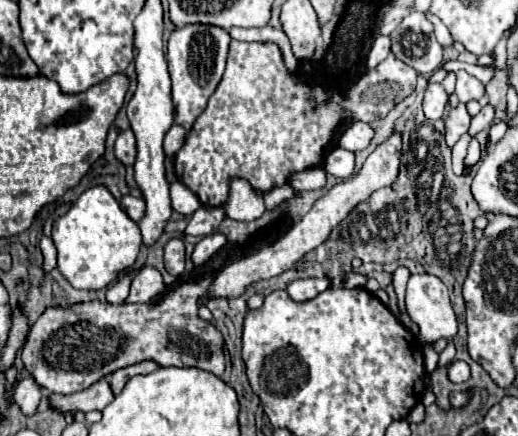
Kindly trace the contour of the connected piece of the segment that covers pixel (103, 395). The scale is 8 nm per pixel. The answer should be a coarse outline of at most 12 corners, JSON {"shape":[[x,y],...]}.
{"shape":[[107,380],[61,396],[51,394],[59,410],[91,412],[113,402]]}

